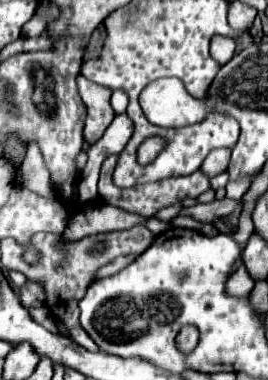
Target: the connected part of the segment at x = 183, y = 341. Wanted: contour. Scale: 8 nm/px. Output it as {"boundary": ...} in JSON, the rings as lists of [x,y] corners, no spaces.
{"boundary":[[[186,326],[178,334],[178,350],[182,354],[190,354],[198,344],[198,330],[194,326]]]}

